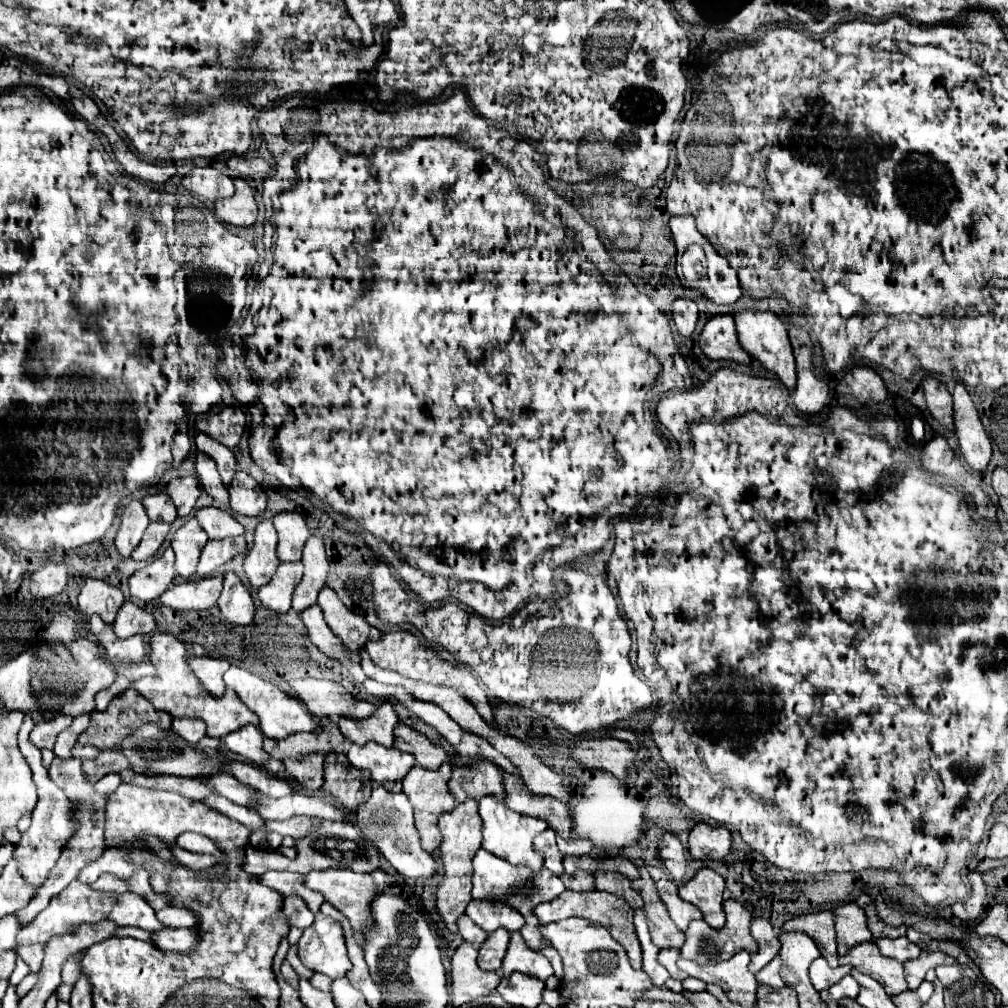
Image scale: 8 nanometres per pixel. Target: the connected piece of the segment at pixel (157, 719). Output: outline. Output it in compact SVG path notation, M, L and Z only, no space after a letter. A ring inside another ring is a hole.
M130 688L130 690L122 692L120 696L116 696L106 710L102 712L96 711L92 714L90 726L88 726L86 732L82 732L78 736L78 742L80 744L92 744L96 748L114 748L114 746L118 746L124 740L124 732L126 732L126 736L130 736L140 726L148 723L158 724L158 726L168 730L170 728L170 716L166 712L162 712L162 710L154 710L154 706L148 700L144 700L138 692L134 692Z

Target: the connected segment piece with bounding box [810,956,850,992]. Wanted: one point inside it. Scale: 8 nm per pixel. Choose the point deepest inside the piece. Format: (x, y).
(822, 976)

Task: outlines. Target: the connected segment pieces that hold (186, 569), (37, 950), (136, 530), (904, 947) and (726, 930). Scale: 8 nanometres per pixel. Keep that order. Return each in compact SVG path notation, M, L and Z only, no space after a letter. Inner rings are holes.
M190 518L182 528L176 530L172 538L172 550L176 554L176 572L180 576L190 578L196 574L198 556L206 542L208 542L208 536L196 518Z
M20 944L16 954L30 966L30 973L38 973L44 960L46 944Z
M132 500L128 506L122 508L122 522L116 534L116 548L122 556L130 556L132 548L136 548L142 540L142 534L148 524L150 520L138 500Z
M878 938L876 940L880 952L886 956L886 958L894 958L898 962L908 962L908 960L914 960L920 956L920 948L912 942L908 942L908 938L896 938L896 940L890 940L890 938Z
M726 900L724 912L726 912L726 926L720 930L714 930L712 926L708 926L706 920L692 920L690 922L690 926L686 930L686 942L680 950L682 958L694 960L698 964L712 964L712 962L720 962L720 960L730 960L738 950L756 952L756 940L750 934L752 914L736 900Z

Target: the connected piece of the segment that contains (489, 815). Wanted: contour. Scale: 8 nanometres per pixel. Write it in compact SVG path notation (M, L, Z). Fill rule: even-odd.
M488 796L480 802L478 806L478 814L482 818L484 824L484 838L482 838L482 848L492 852L498 858L508 860L510 864L522 864L528 866L532 870L542 870L542 856L538 856L538 852L534 852L532 848L532 840L534 836L538 836L542 830L546 830L546 822L540 818L532 818L526 814L518 814L514 810L510 810L504 802Z

